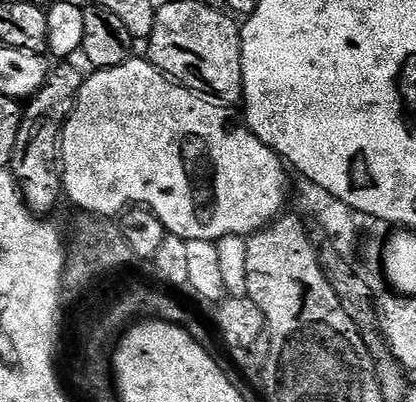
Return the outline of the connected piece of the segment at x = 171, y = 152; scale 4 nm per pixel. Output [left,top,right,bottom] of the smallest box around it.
[62,56,287,244]

